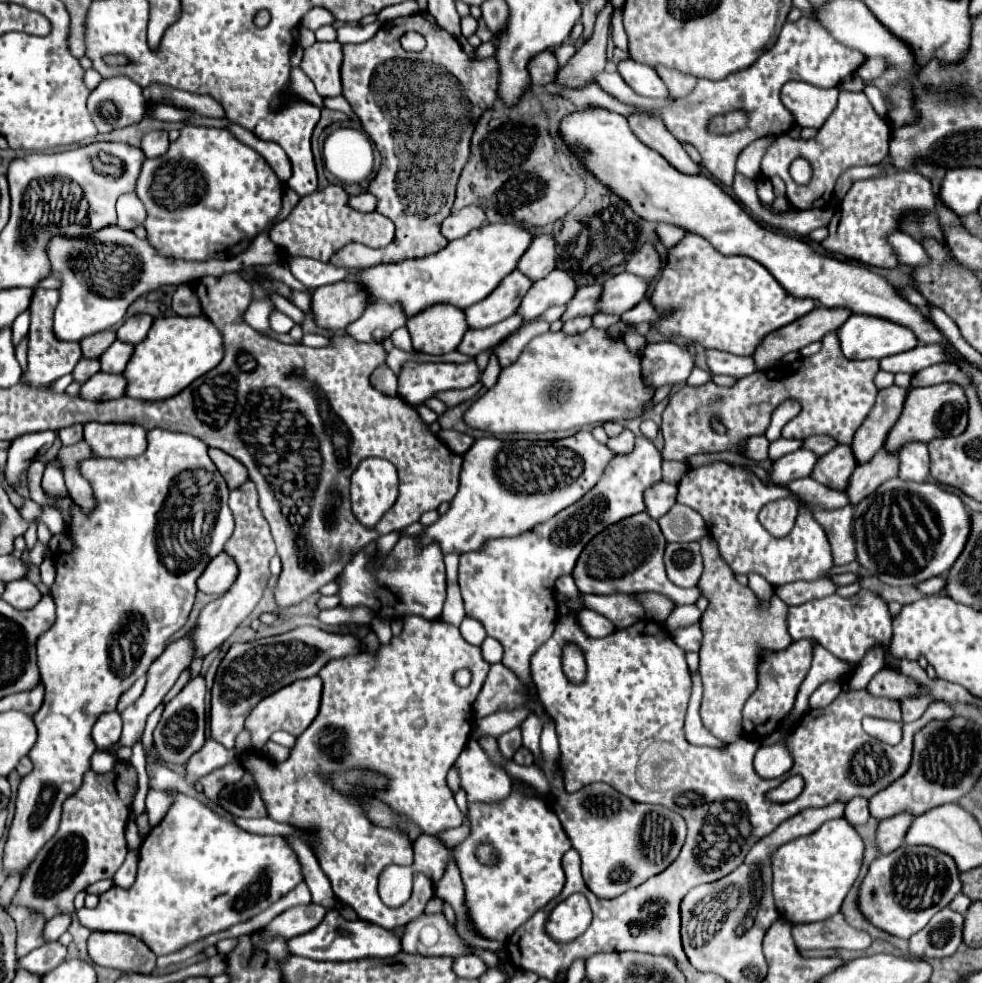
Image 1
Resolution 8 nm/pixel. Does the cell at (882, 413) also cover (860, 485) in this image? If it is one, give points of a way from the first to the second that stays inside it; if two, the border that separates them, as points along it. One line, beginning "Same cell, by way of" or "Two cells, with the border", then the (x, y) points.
Two cells, with the border (858, 464), (864, 464), (865, 462), (872, 460), (872, 457), (875, 456), (875, 454), (881, 448), (884, 447)

